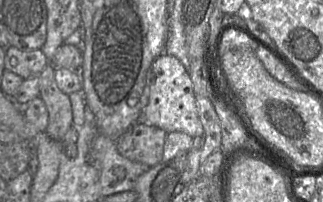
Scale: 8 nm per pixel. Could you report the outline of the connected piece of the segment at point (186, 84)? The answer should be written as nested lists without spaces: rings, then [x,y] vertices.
[[[164,52],[152,63],[147,73],[146,84],[147,100],[139,122],[156,126],[166,133],[183,132],[192,137],[202,135],[193,83],[180,60]]]

